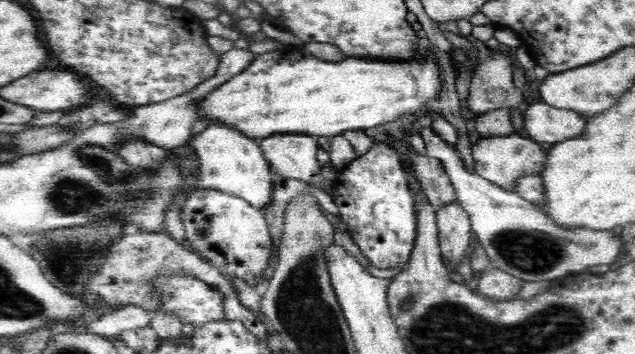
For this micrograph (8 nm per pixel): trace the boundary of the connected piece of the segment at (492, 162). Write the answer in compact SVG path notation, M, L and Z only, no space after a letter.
M518 135L480 137L472 146L472 156L476 164L474 171L507 191L514 191L515 181L526 174L539 175L542 173L547 153L531 139Z

